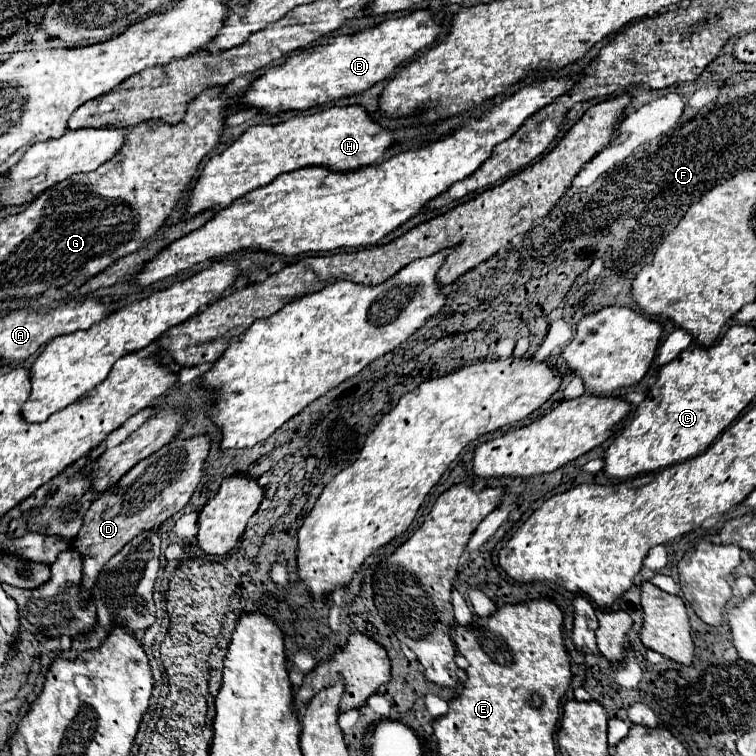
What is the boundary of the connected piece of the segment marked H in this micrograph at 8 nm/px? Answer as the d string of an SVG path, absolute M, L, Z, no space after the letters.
M361 105L329 107L317 113L297 113L281 125L257 125L249 127L233 145L223 153L211 157L187 201L187 215L199 215L201 211L221 211L235 199L249 191L269 185L277 175L303 169L303 167L329 167L339 173L359 169L361 165L373 165L379 161L391 145L393 131L381 129Z

